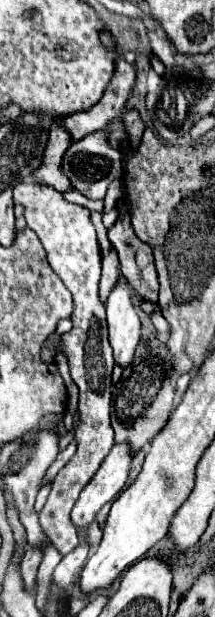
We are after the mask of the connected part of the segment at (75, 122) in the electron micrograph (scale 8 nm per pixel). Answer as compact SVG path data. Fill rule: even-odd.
M125 58L117 60L117 70L103 94L103 98L91 106L91 110L83 110L79 114L69 114L61 120L63 126L67 126L73 140L81 140L83 136L91 134L93 130L99 130L121 116L133 84L135 84L135 64L129 64Z

